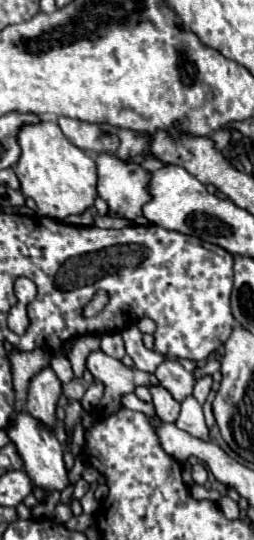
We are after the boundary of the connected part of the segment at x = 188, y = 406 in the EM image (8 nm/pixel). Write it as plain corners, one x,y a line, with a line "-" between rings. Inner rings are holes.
189,395
183,403
181,403
181,415
175,423
179,429
187,431
189,435
197,437
197,439
205,439
209,441
209,429
205,425
205,419
203,419
203,409
201,405
197,403
197,399
193,395

